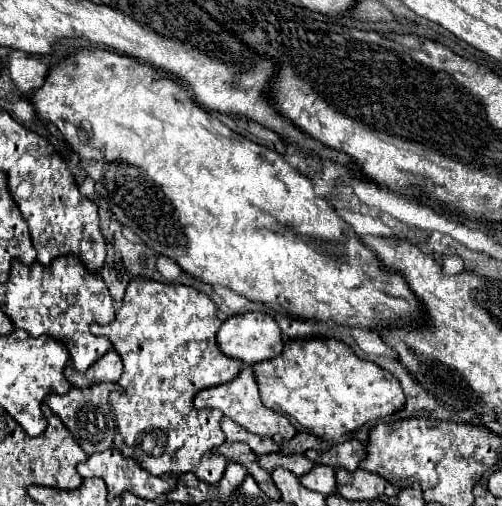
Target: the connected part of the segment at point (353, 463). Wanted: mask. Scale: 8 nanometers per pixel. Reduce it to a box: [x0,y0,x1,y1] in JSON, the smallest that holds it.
[305,438,365,470]

